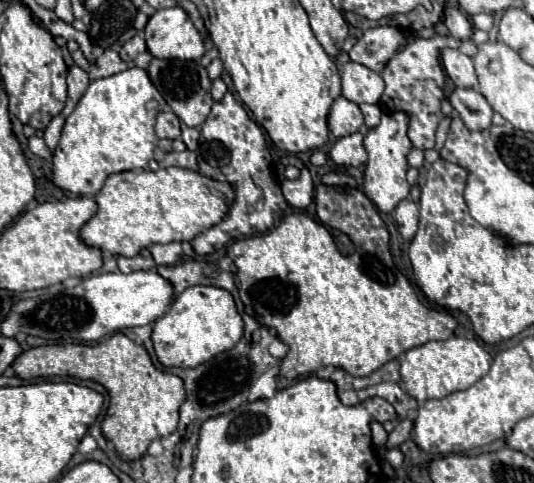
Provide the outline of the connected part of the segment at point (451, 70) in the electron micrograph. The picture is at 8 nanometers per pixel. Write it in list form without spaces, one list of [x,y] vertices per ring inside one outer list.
[[[443,49],[441,51],[441,63],[449,79],[457,87],[475,87],[477,77],[473,71],[473,61],[469,55],[461,53],[459,49]]]

